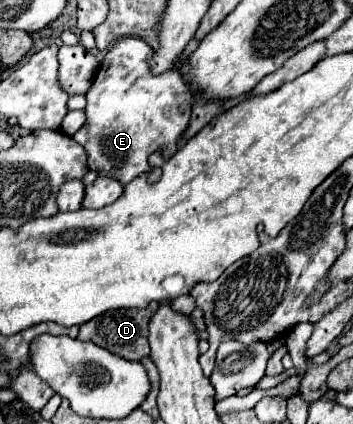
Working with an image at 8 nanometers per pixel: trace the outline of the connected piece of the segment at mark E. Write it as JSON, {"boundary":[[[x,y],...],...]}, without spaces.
{"boundary":[[[123,38],[121,42],[111,46],[87,94],[87,108],[85,108],[87,122],[73,136],[73,140],[79,142],[87,152],[89,170],[97,172],[99,176],[115,178],[121,184],[129,184],[139,174],[153,172],[153,168],[149,166],[149,156],[153,152],[161,152],[163,160],[169,158],[177,150],[177,142],[181,134],[185,132],[185,126],[189,124],[191,92],[187,84],[183,82],[181,72],[173,68],[159,76],[149,74],[149,54],[151,52],[153,48],[147,42],[141,42],[141,38]]]}

